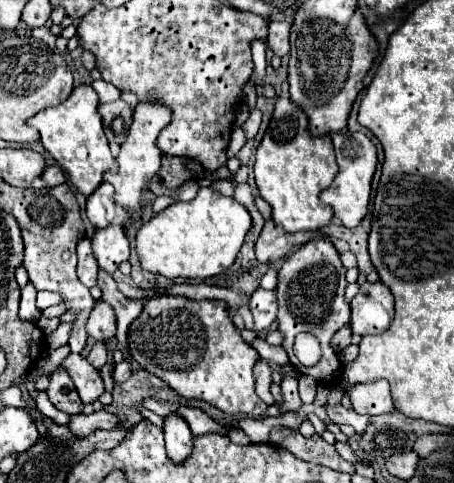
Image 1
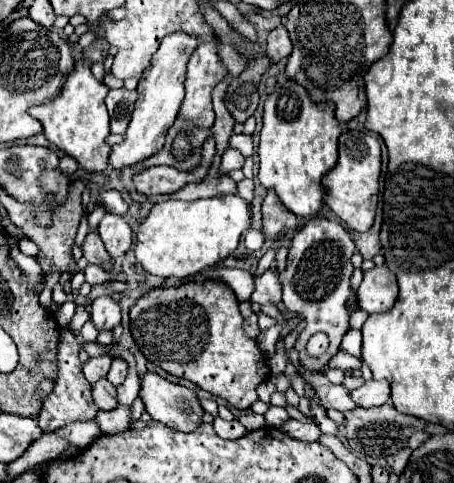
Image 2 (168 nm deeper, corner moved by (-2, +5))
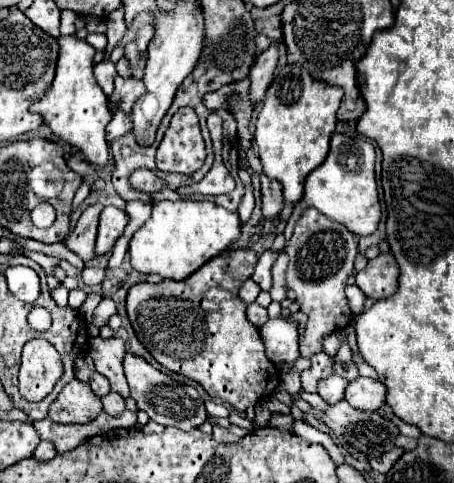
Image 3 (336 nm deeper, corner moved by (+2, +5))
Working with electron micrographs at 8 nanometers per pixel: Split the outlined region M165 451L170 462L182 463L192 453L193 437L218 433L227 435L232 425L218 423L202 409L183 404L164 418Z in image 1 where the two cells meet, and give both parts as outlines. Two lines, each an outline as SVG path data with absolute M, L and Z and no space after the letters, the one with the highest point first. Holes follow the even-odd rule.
M183 404L179 406L175 415L178 415L188 423L193 437L209 435L210 433L218 433L219 435L227 435L231 432L232 425L218 423L212 419L212 416L207 415L202 409L192 407L191 405Z
M174 413L164 418L163 424L165 451L168 459L173 463L187 461L193 448L193 435L190 426L182 417Z

